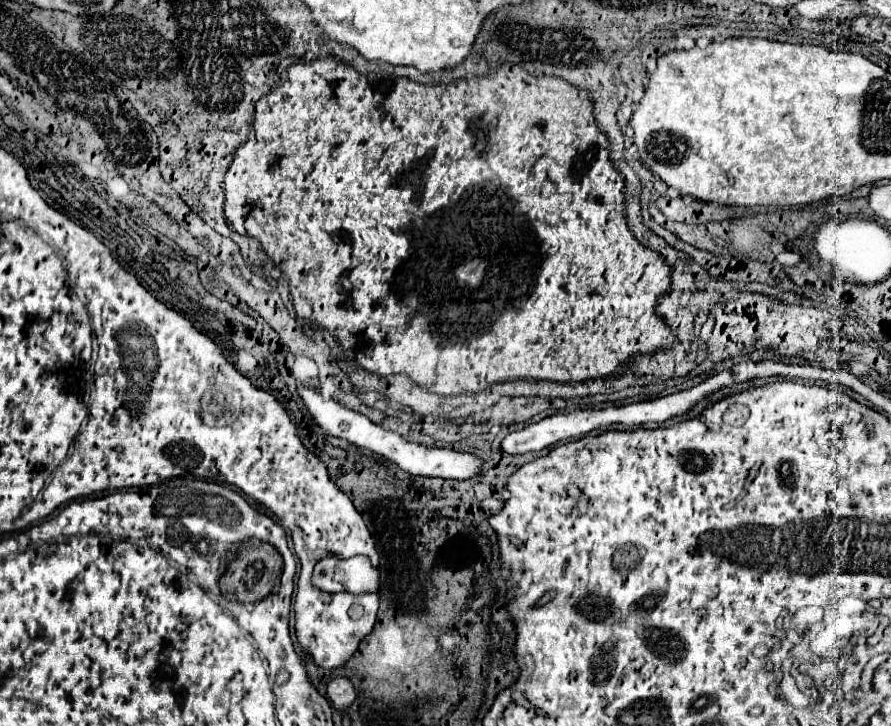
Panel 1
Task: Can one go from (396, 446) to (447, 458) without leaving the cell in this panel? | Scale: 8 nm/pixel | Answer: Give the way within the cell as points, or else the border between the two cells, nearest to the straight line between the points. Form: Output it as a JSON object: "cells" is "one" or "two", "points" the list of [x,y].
{"cells":"one","points":[[421,461]]}

